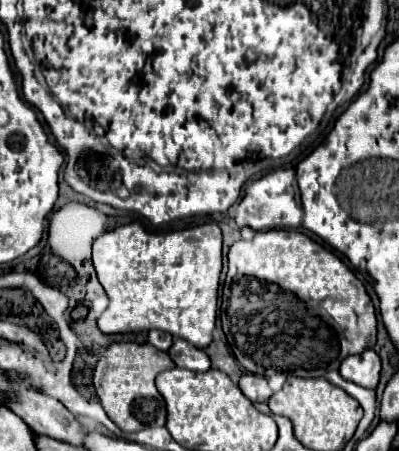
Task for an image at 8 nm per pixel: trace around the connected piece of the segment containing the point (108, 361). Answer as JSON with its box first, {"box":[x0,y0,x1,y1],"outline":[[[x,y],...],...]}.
{"box":[93,344,173,432],"outline":[[[111,344],[93,372],[93,386],[107,416],[125,432],[139,432],[147,426],[165,426],[165,400],[155,388],[155,376],[173,366],[167,352],[155,350],[149,344]]]}

